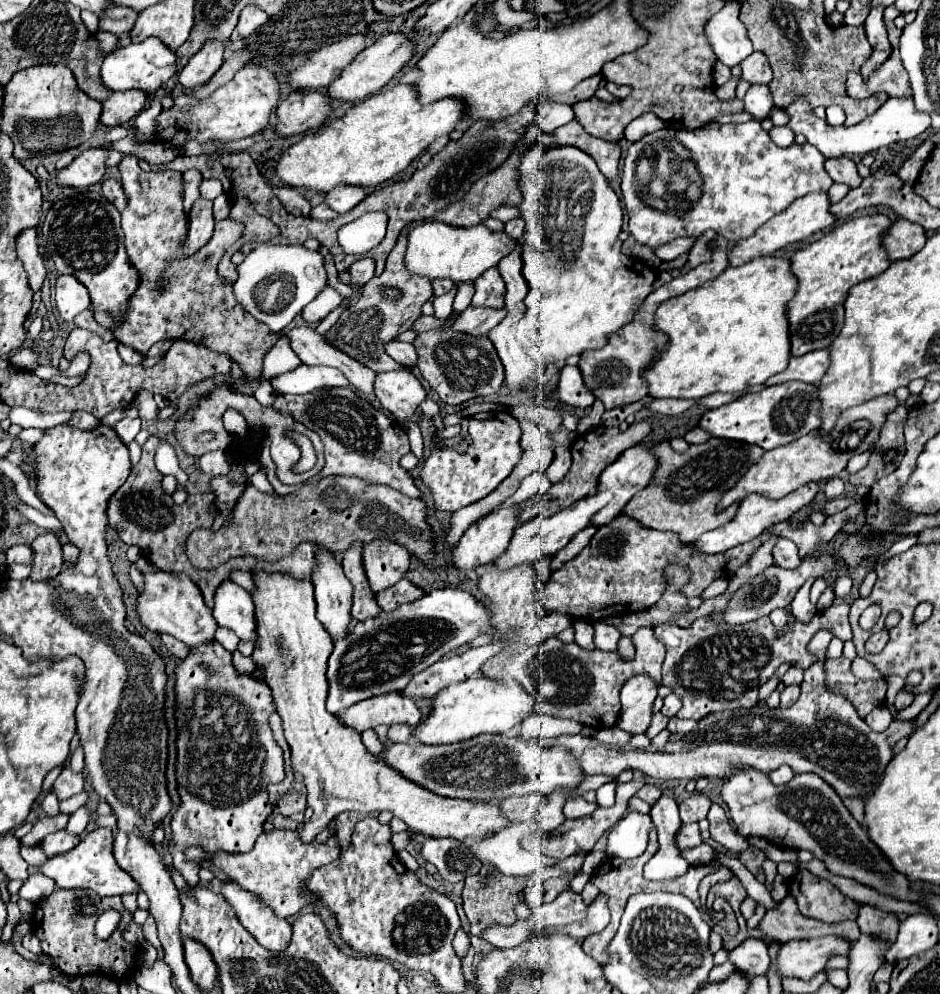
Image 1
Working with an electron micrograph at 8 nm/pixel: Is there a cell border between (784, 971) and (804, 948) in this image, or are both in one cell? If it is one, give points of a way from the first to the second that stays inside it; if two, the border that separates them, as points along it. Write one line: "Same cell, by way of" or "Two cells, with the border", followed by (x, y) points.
Same cell, by way of (794, 960)

